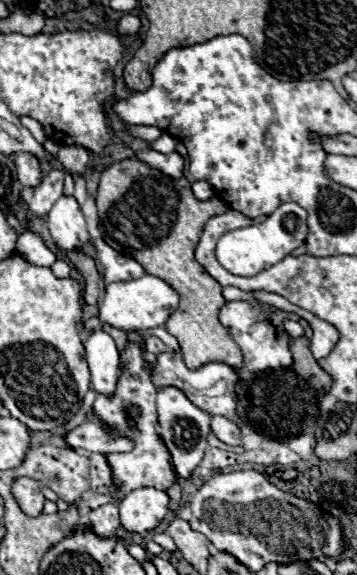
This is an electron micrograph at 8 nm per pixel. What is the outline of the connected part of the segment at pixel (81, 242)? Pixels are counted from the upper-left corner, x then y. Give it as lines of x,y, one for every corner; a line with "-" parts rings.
62,194
52,210
46,216
48,220
48,228
52,238
56,240
56,244
70,252
74,248
86,248
90,242
90,234
86,230
86,218
76,202
74,196
66,196

